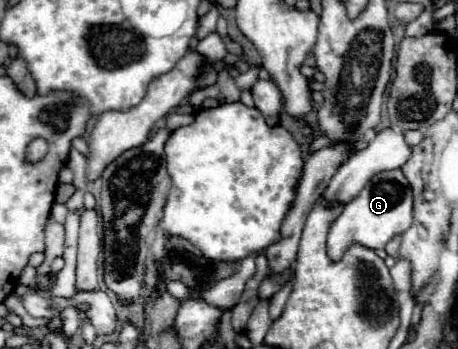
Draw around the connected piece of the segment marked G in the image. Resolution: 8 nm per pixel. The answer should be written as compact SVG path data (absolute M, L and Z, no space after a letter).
M402 169L382 171L374 175L372 181L366 183L366 187L352 201L346 203L342 215L332 223L328 233L328 255L330 259L338 261L352 243L360 243L370 249L384 249L394 235L404 233L412 225L412 217L414 197Z

